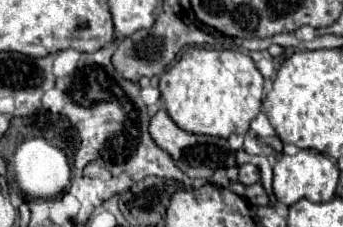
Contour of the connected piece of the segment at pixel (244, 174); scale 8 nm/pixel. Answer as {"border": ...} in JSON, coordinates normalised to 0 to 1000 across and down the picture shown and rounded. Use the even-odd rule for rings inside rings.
{"border":[[[717,718],[717,727],[700,727],[694,736],[700,762],[694,762],[694,797],[711,806],[711,815],[741,815],[758,797],[758,744],[735,718]]]}

